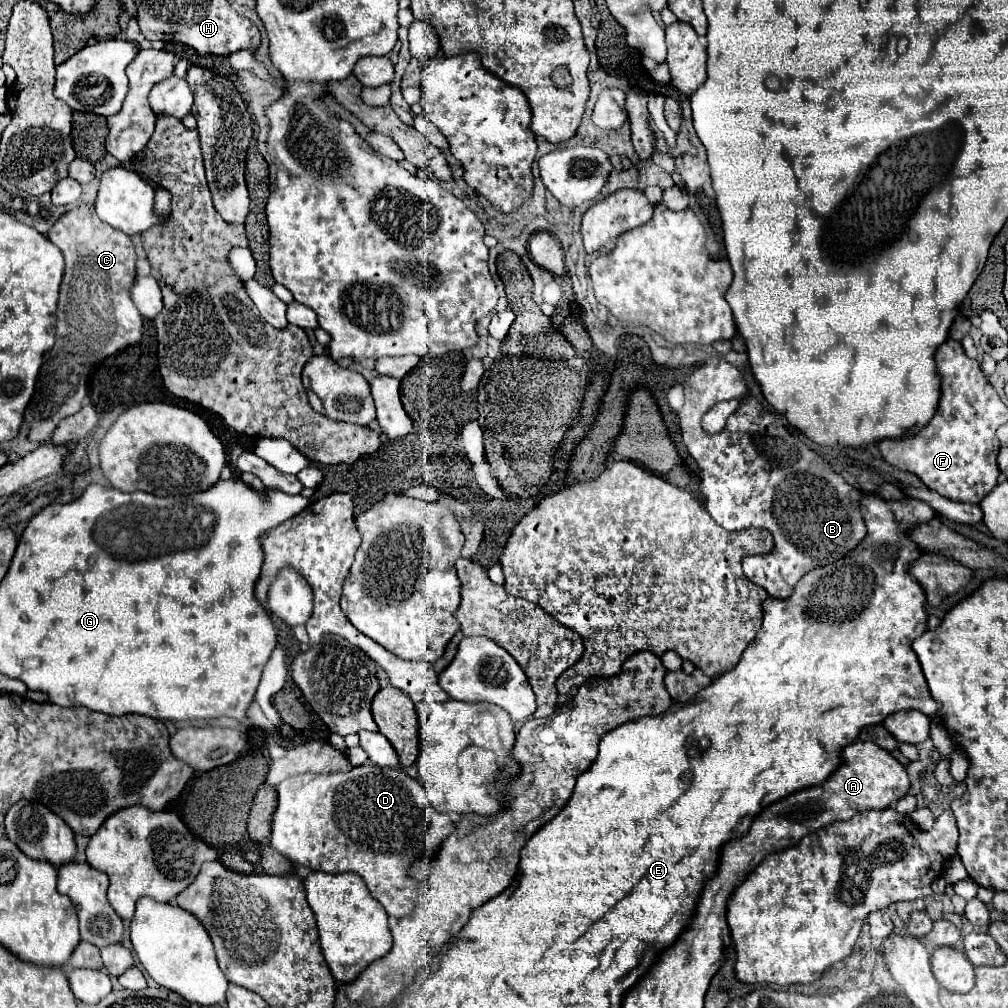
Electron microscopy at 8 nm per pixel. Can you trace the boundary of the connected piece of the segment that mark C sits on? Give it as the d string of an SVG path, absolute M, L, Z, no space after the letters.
M87 203L69 209L47 237L65 257L65 275L57 307L57 343L45 355L37 391L25 411L31 441L49 441L59 421L83 407L87 375L95 363L139 343L143 335L143 317L129 295L137 261L131 237L99 221Z

